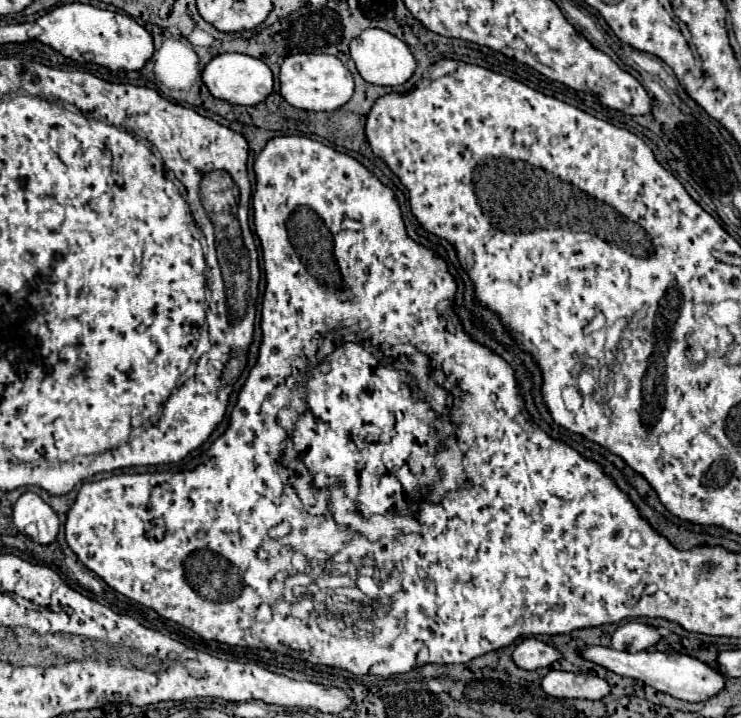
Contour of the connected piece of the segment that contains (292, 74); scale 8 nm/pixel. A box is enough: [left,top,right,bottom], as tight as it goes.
[279,54,353,112]

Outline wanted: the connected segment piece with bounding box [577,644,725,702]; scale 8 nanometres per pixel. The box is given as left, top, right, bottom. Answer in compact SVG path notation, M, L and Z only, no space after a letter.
M589 644L579 648L577 654L583 660L595 662L619 676L629 676L629 678L641 680L641 682L653 686L655 690L661 690L665 694L671 694L671 696L675 696L679 700L687 700L687 702L707 700L725 688L723 674L719 674L717 670L709 668L707 664L703 664L691 656L685 656L685 654L665 654L665 652L651 652L651 650L631 654L631 652L617 652L615 648L607 648L607 646L589 646Z

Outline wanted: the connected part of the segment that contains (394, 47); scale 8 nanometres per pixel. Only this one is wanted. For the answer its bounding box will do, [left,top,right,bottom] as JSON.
[349,28,417,86]

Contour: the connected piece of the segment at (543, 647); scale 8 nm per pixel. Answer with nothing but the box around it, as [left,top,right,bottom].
[511,638,561,670]

